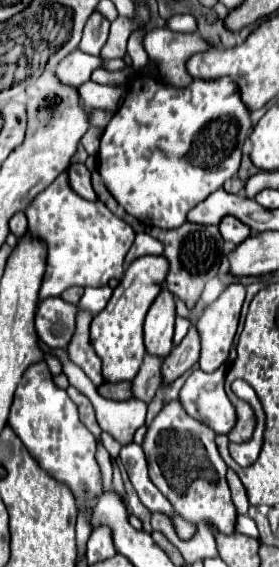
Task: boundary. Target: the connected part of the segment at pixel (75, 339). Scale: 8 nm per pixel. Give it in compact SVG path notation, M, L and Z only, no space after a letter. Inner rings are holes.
M79 309L77 311L77 327L75 327L75 333L69 341L69 347L67 347L67 355L69 359L79 365L85 375L95 383L95 385L101 385L103 383L103 375L101 375L101 359L95 355L91 343L89 343L89 323L91 323L91 313L85 311L85 309Z

